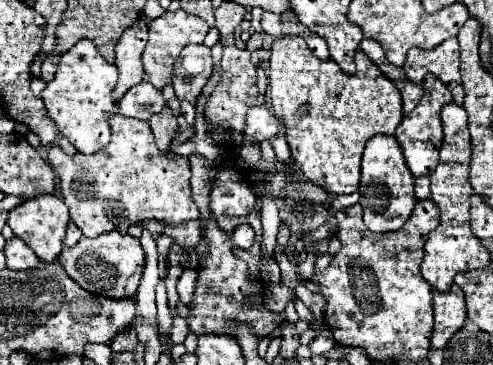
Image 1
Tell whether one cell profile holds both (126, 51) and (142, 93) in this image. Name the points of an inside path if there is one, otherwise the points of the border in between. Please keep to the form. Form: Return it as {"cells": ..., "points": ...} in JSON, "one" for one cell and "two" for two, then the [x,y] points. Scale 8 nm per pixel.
{"cells":"two","points":[[116,103],[127,93],[129,88],[145,80]]}

